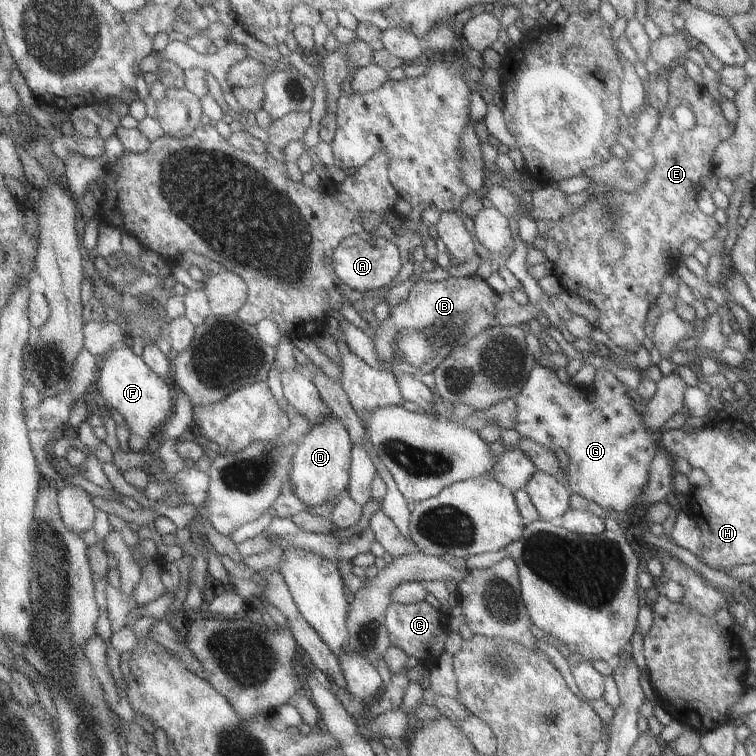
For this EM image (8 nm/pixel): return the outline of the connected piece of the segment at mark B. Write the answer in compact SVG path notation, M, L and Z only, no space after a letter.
M480 276L448 277L430 282L421 278L412 286L408 298L390 307L390 316L380 321L374 332L374 350L386 369L396 375L419 376L434 368L458 346L476 334L496 325L494 304L498 294Z

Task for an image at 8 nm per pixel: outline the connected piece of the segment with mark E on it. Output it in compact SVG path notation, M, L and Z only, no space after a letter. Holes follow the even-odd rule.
M683 65L671 68L667 81L668 102L666 102L666 107L659 112L656 130L648 135L647 151L652 153L656 162L647 170L646 182L640 188L636 188L636 192L622 192L605 183L599 183L590 188L596 189L598 194L586 200L582 206L578 206L572 214L566 214L560 220L535 219L540 237L552 238L560 249L556 264L549 264L551 275L560 280L560 284L566 291L580 296L598 308L598 320L594 322L594 325L607 334L610 342L627 350L631 357L643 345L646 315L650 306L654 305L656 298L662 292L662 279L666 274L673 273L680 263L679 247L690 238L698 244L710 240L716 237L722 228L712 215L706 215L698 208L697 196L702 190L700 180L713 173L712 154L715 148L723 140L730 138L735 129L734 124L728 122L722 115L719 103L712 97L709 90L704 85L696 83L686 73ZM680 105L687 106L696 117L693 129L684 129L675 125L674 108ZM608 230L616 232L616 236L624 242L624 256L618 260L618 264L602 262L600 240L606 236Z

